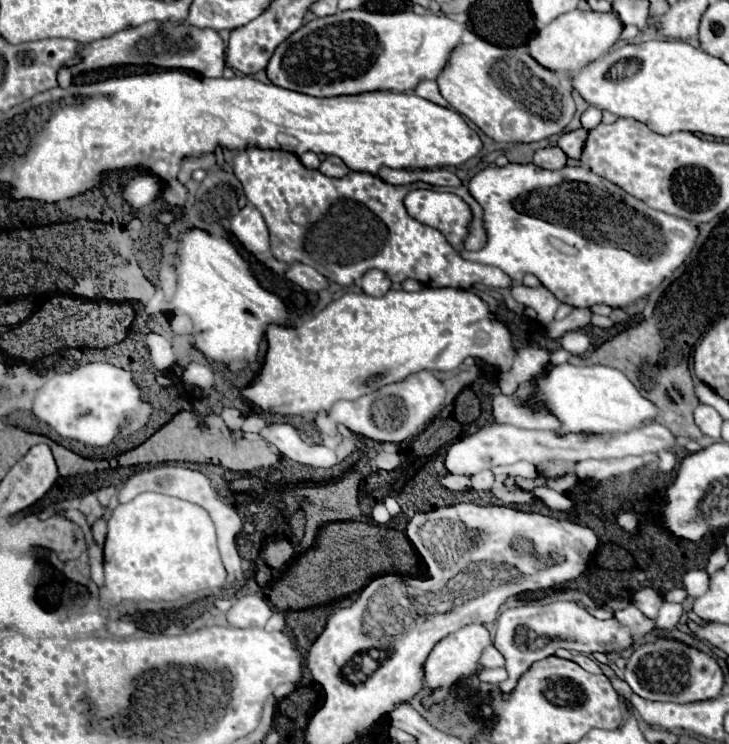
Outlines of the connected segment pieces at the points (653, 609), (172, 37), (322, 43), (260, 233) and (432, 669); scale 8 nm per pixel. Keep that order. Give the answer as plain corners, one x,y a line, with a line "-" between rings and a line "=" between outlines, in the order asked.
643,588
643,590
635,592
635,596
633,596
631,602
633,602
645,616
655,616
655,614
659,612
661,604
663,604
663,598
661,598
655,590
=
145,22
141,26
127,26
109,38
99,38
85,42
77,50
77,64
61,66
57,70
57,82
61,88
67,88
73,78
87,70
99,70
119,64
151,64
163,70
191,70
205,78
223,76
225,68
225,42
213,28
197,28
187,22
=
345,10
325,18
313,18
283,40
265,72
267,78
281,88
303,92
309,96
341,96
341,94
363,94
373,90
391,90
391,92
413,92
421,80
435,80
447,62
447,56
455,44
459,44
463,24
453,22
443,14
415,14
415,12
397,12
397,14
375,14
367,10
=
247,204
237,216
233,216
229,230
237,242
253,256
263,256
269,252
267,224
253,204
=
469,624
449,636
445,636
443,640
439,640
435,644
435,648
431,650
431,654
427,656
425,664
423,664
423,686
429,688
429,694
421,700
421,704
425,708
431,708
435,704
441,704
451,686
455,682
459,682
461,678
467,678
467,676
473,676
479,668
479,658
481,658
481,652
485,650
485,646
491,644
491,636
487,632
487,628
483,624

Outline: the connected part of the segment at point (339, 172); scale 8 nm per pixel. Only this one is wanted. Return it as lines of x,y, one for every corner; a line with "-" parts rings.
327,156
327,158
321,162
319,170
321,170
325,176
331,176
331,178
343,178
343,176
349,174
349,168
347,168
345,162
343,162
341,158
337,158
337,156

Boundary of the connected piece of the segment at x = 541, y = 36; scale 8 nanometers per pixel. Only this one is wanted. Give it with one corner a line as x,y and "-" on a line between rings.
571,10
559,18
555,18
551,24
543,26
527,44
529,56
541,64
543,68
551,72
565,72
575,74
583,70
593,60
607,54
607,50
619,40
619,32
623,28
623,22
615,12
583,12
583,10

